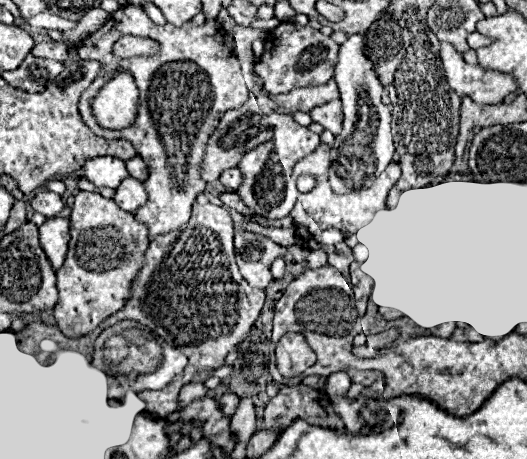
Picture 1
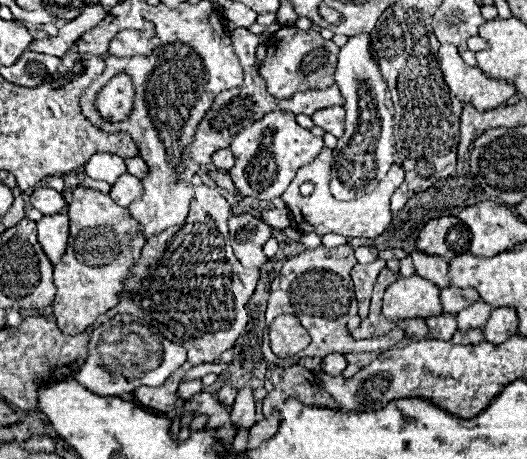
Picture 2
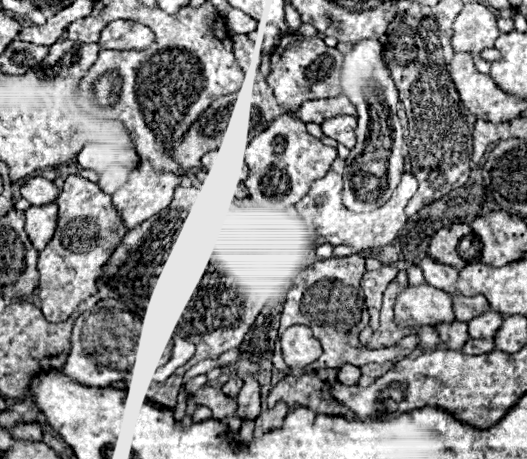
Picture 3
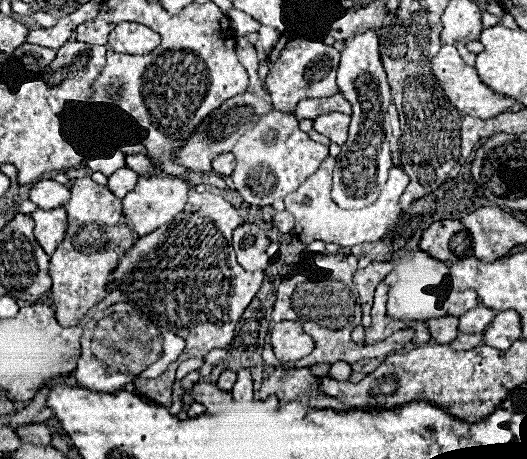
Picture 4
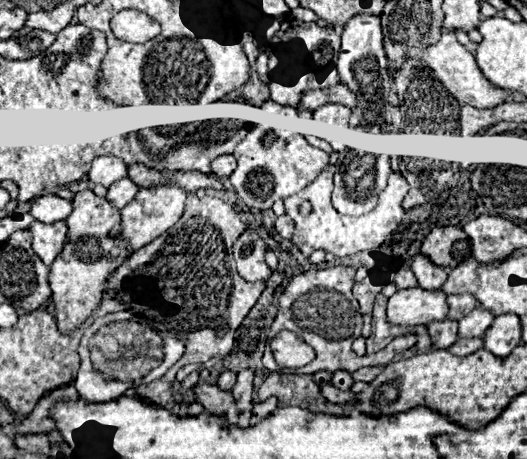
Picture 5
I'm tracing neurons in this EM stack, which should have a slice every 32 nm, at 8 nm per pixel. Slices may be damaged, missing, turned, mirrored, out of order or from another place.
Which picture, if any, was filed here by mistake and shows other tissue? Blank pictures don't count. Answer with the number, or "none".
none

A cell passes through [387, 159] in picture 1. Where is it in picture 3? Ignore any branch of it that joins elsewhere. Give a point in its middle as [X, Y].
[375, 165]

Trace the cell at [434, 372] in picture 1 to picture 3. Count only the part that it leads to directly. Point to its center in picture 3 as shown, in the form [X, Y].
[478, 391]

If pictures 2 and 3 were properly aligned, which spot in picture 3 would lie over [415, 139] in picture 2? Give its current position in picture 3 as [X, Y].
[428, 150]

